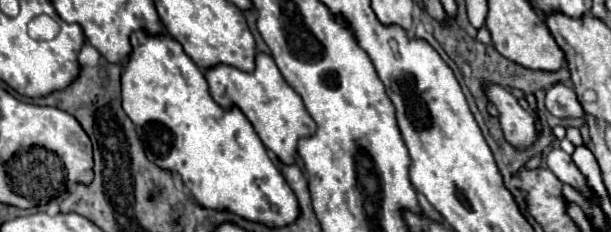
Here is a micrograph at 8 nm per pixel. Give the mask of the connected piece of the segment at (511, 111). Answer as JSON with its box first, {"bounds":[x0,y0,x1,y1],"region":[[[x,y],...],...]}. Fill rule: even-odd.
{"bounds":[488,86,536,150],"region":[[[488,86],[488,98],[500,112],[500,128],[504,140],[516,150],[526,150],[536,142],[532,112],[524,110],[518,100],[502,86]]]}

